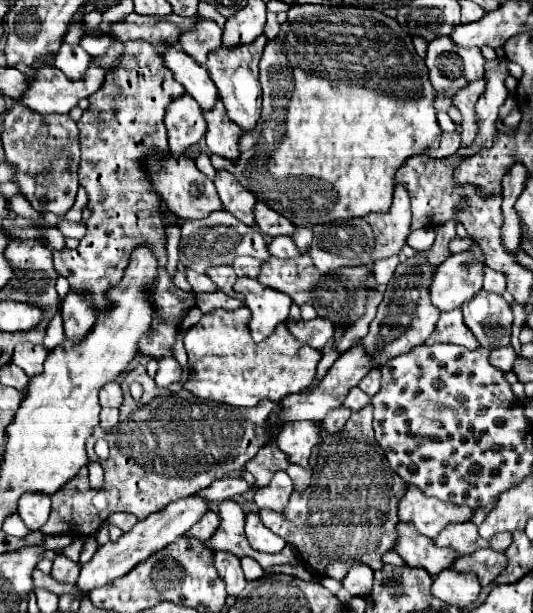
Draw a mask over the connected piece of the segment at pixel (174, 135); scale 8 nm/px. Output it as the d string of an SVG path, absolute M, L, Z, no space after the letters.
M188 94L176 98L168 106L164 124L168 130L170 152L174 156L182 154L188 146L198 144L200 138L206 134L206 122L202 116L202 108Z

